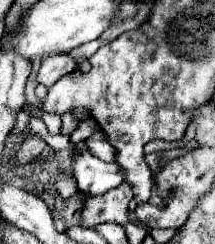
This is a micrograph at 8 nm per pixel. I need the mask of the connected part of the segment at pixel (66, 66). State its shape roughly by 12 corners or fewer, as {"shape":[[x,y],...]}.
{"shape":[[68,55],[42,59],[38,83],[52,87],[76,67]]}

